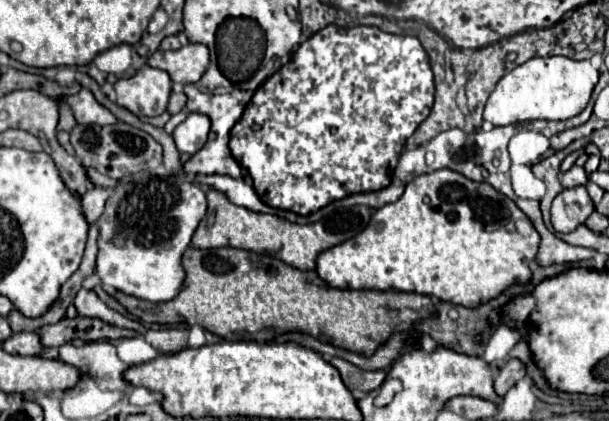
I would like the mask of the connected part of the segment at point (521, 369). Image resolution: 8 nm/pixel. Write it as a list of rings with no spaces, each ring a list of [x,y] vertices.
[[[508,360],[496,374],[494,388],[500,396],[504,396],[520,378],[526,376],[526,366],[522,360]]]

